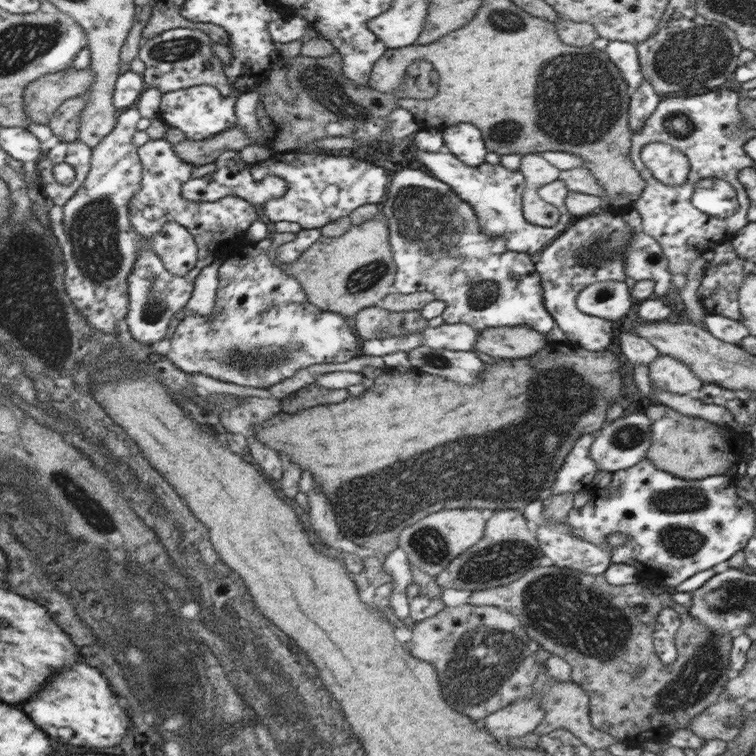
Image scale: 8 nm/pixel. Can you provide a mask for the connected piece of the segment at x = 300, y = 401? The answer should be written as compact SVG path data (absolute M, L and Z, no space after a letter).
M309 384L284 397L280 402L280 410L284 413L290 413L308 410L312 406L322 404L338 404L346 401L348 395L349 391L347 389L332 390L322 388L316 384Z

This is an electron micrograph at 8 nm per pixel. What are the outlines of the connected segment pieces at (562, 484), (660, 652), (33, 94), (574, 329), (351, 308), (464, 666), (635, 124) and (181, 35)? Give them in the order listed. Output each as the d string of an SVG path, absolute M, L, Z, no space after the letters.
M584 434L576 442L556 474L556 480L550 488L552 495L588 488L599 471L596 461L590 458L590 448L595 438L594 434Z
M664 607L656 619L653 634L653 644L659 659L664 665L669 665L677 660L676 645L677 632L682 628L680 612L670 607Z
M72 66L64 71L40 76L28 84L23 96L28 117L34 123L48 125L64 101L88 92L94 78L96 75L90 66L82 70Z
M609 211L586 215L576 218L559 237L543 248L539 261L535 261L536 271L542 279L544 306L573 345L592 351L614 348L616 338L612 322L577 313L576 297L589 284L626 280L624 248L630 244L636 232L643 232L642 225L632 229L624 223L621 213Z
M378 214L372 220L362 224L351 225L349 230L336 237L321 236L310 245L296 260L290 263L282 263L284 259L281 249L287 242L292 242L294 235L291 233L271 232L272 246L268 248L268 257L275 265L278 265L284 273L298 279L300 285L307 294L307 299L316 308L328 312L336 312L342 316L355 316L363 308L376 306L385 296L388 296L394 289L394 281L397 274L397 264L393 259L392 246L390 246L390 230L388 222L382 214Z
M466 603L445 606L434 616L411 623L410 628L410 644L405 645L408 652L436 669L444 700L458 712L484 718L522 697L538 697L544 718L535 728L536 734L565 728L597 751L621 742L592 726L590 697L584 687L573 680L556 682L546 674L545 662L552 655L527 635L516 615L497 606Z
M643 79L636 90L632 91L628 108L628 126L635 133L644 125L644 121L656 110L658 103L664 96L656 93L655 86Z
M172 28L167 32L158 34L155 38L143 41L139 48L139 58L145 63L145 71L143 73L144 83L152 88L159 88L160 92L174 92L191 86L208 85L218 89L218 92L225 97L230 97L234 92L234 87L230 87L228 83L228 75L224 73L224 65L220 57L212 52L213 41L211 37L200 29L192 28Z

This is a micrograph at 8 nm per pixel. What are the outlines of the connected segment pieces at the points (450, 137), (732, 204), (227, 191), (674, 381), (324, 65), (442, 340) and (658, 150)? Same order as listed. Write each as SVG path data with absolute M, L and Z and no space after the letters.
M458 123L446 126L442 131L445 150L457 159L471 167L486 163L486 155L489 152L482 142L480 130L474 124Z
M704 179L696 184L692 204L710 218L732 216L739 208L735 188L724 180Z
M239 151L223 152L214 162L217 166L214 173L210 173L202 178L187 180L182 186L182 196L194 202L216 202L220 198L230 195L244 197L244 200L254 204L264 204L271 199L278 199L288 191L287 183L278 176L266 176L260 182L255 182L252 177L251 164L240 158Z
M658 355L648 368L652 386L671 394L691 394L704 386L696 373L676 357Z
M339 53L326 57L308 57L298 55L288 66L286 73L289 87L297 93L293 103L288 103L280 97L276 91L270 91L266 81L256 86L258 92L258 105L256 116L262 132L264 132L265 143L273 152L284 153L288 151L300 152L301 148L308 150L340 150L344 152L353 146L360 146L360 141L367 141L370 138L377 140L382 138L384 128L388 124L388 116L394 110L400 108L401 99L432 99L439 90L439 74L436 69L426 60L416 60L406 68L406 74L398 88L394 92L378 92L372 86L356 86L352 80L348 80L342 72L342 56Z
M466 323L426 326L422 332L422 344L436 349L472 351L482 332L482 329L476 329Z
M664 142L644 145L642 162L658 181L666 185L682 185L688 179L691 169L688 157L680 149Z

